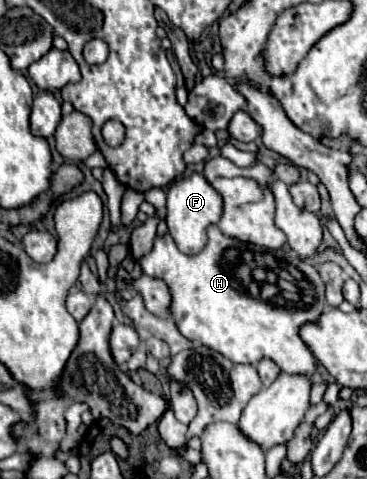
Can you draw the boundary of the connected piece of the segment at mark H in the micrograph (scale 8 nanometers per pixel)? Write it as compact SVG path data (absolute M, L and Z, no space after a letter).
M212 224L212 226L208 228L208 242L206 242L206 246L204 246L202 252L198 252L198 254L194 254L194 256L186 256L186 254L182 254L182 252L176 248L172 236L170 236L170 234L164 234L164 236L156 236L156 238L154 238L152 250L150 250L148 254L144 254L138 262L140 262L140 268L142 268L142 272L144 272L146 276L150 276L150 278L160 278L160 280L164 280L164 282L168 284L170 296L172 296L170 316L172 316L172 320L176 322L176 328L180 330L180 334L182 334L184 338L188 338L188 340L192 340L192 342L196 340L196 342L204 344L206 348L212 348L212 350L220 352L222 356L226 356L226 358L232 360L234 364L258 364L260 358L272 358L272 360L280 366L280 370L282 370L282 372L288 372L288 374L312 374L312 372L316 370L314 356L312 356L312 352L308 350L308 346L302 342L302 338L300 338L300 334L298 334L298 328L300 328L304 322L308 322L308 320L316 320L316 318L326 310L328 304L326 304L326 298L324 298L324 284L322 284L322 278L320 278L318 270L316 270L314 266L306 264L302 258L298 258L296 252L282 250L282 248L280 248L280 250L270 250L270 248L264 248L264 246L240 242L240 240L236 240L236 238L224 236L224 234L218 230L218 226Z

